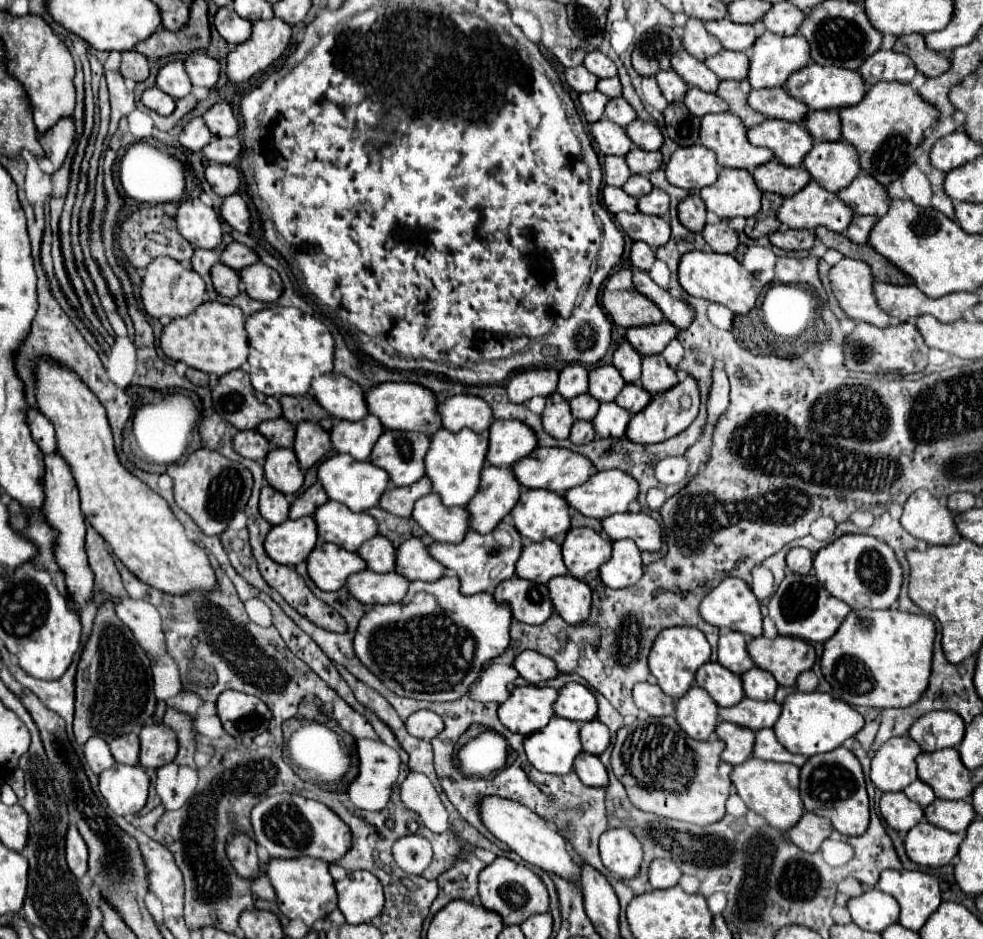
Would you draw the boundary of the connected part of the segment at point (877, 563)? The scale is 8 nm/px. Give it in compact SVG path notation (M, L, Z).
M842 535L814 555L814 573L824 589L852 609L888 609L898 599L902 569L894 551L868 535Z

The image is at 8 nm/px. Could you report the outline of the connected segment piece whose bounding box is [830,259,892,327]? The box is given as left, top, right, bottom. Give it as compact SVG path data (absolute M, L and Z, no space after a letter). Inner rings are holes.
M842 259L830 269L832 291L840 307L852 317L876 327L888 327L890 315L882 311L874 297L874 275L870 265L856 259Z

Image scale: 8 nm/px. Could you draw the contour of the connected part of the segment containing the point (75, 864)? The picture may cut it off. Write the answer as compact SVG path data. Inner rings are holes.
M74 823L66 833L66 861L76 879L82 879L88 871L88 849Z

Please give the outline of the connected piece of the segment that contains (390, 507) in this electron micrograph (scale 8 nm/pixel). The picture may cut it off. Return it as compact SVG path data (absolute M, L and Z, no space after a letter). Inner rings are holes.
M422 477L420 481L416 481L414 485L408 485L408 487L392 487L390 491L386 491L380 499L380 507L386 509L388 513L394 513L394 515L400 515L400 517L410 517L412 515L412 509L414 509L414 503L428 495L432 491L432 485L430 485L430 479L428 477Z

